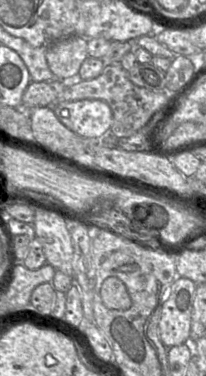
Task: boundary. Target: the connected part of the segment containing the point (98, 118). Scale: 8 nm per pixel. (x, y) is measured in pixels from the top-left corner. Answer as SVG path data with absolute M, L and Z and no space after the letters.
M103 100L64 101L55 103L52 108L62 124L88 139L103 139L113 123L111 108Z

